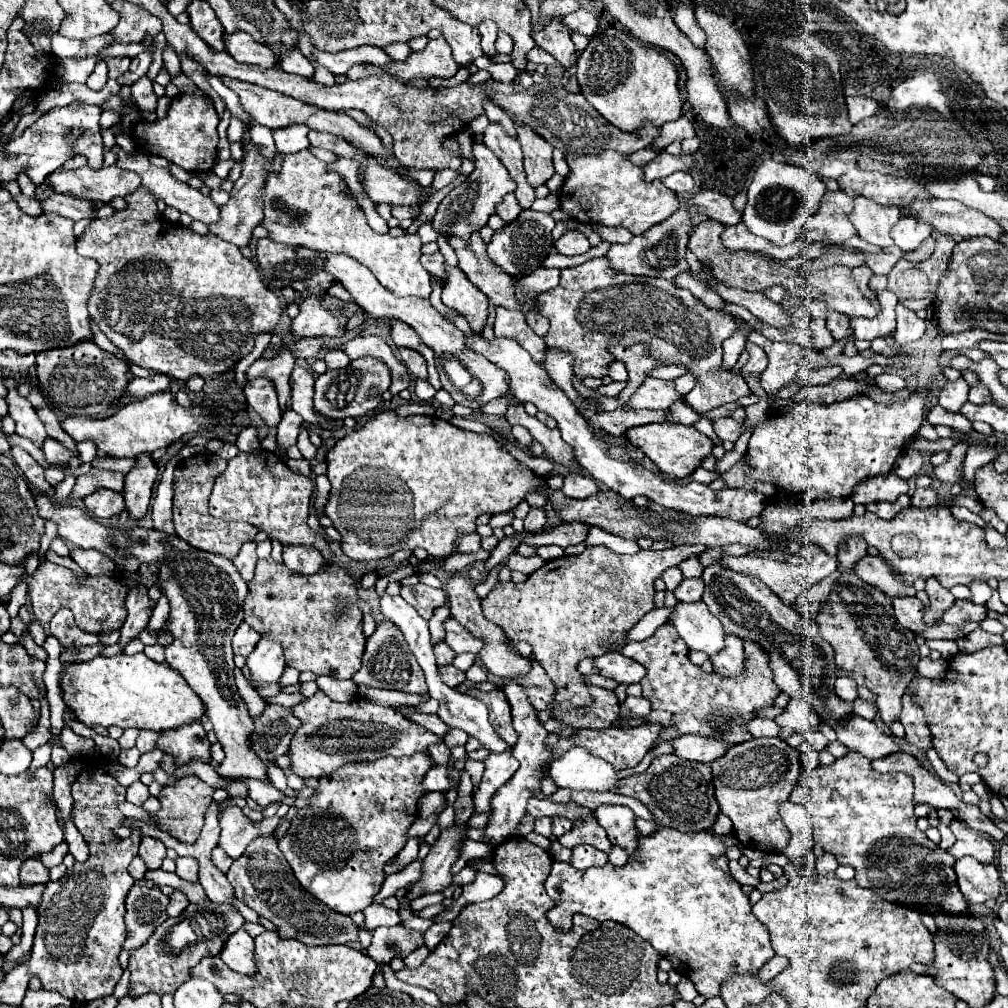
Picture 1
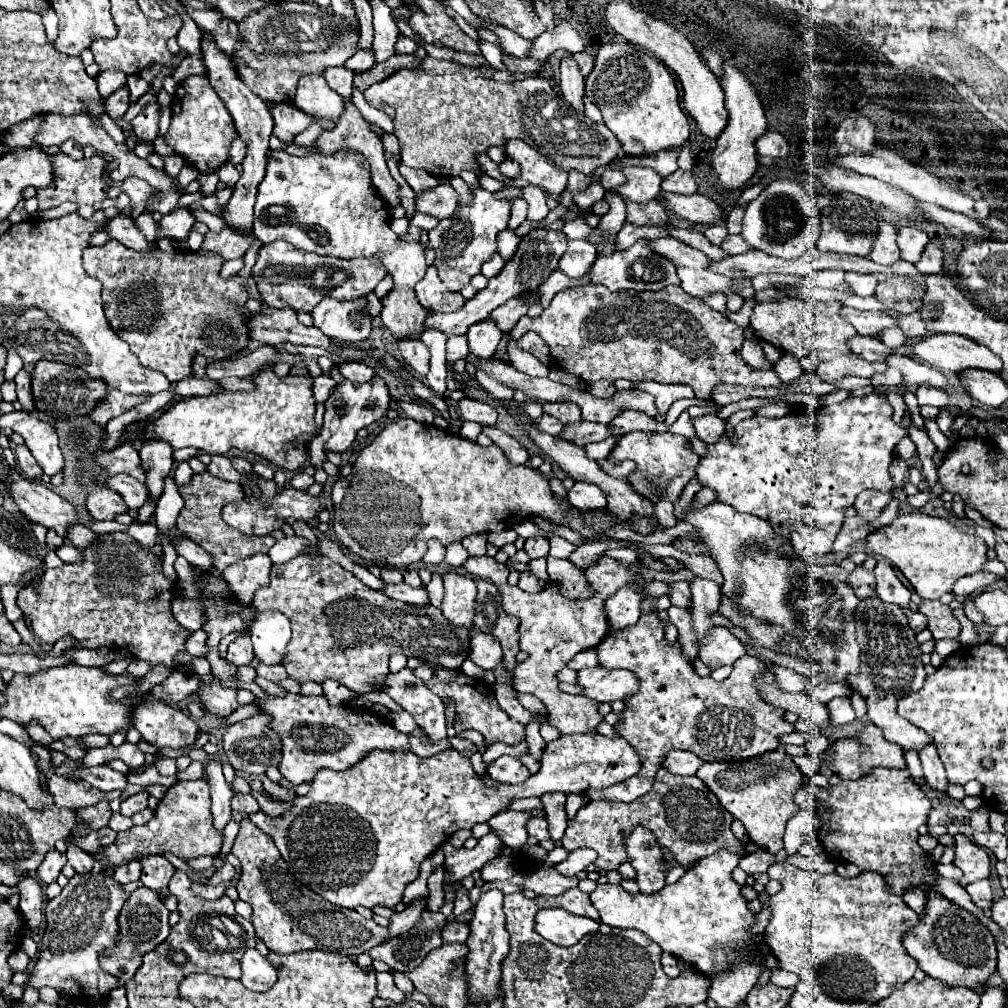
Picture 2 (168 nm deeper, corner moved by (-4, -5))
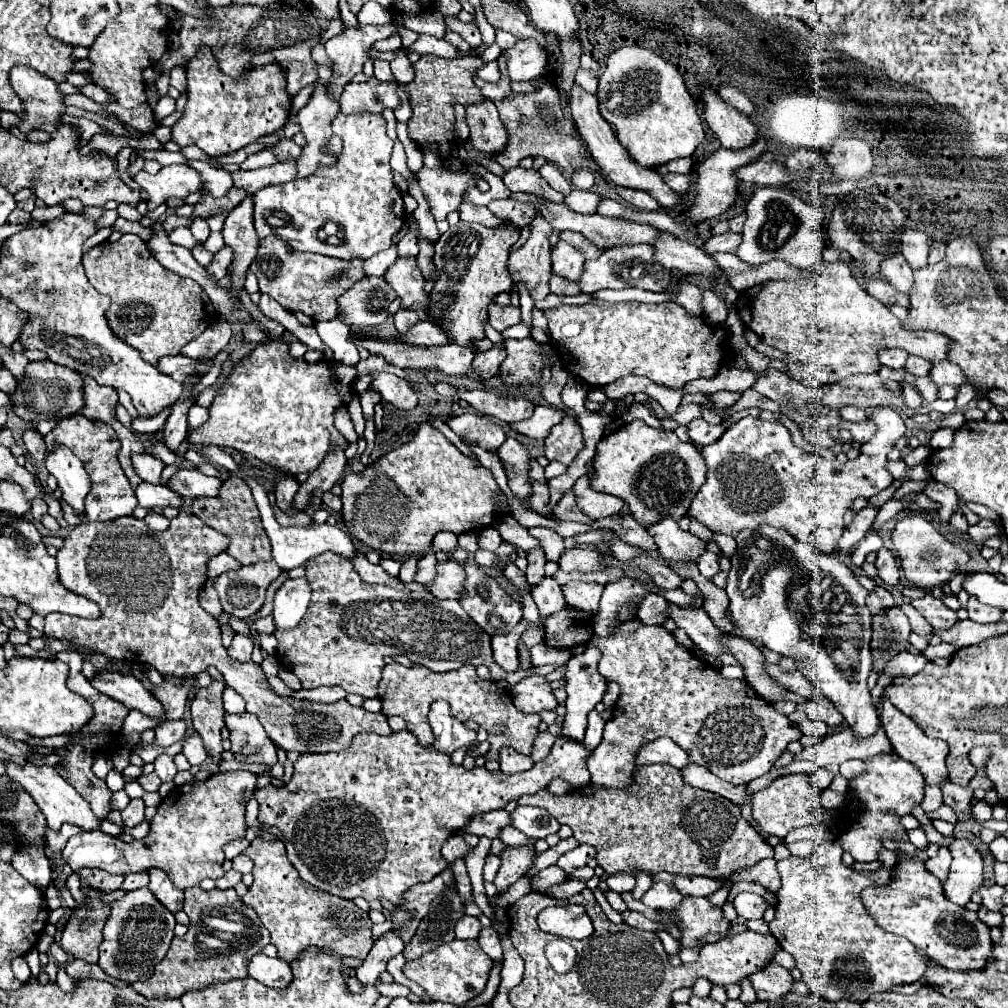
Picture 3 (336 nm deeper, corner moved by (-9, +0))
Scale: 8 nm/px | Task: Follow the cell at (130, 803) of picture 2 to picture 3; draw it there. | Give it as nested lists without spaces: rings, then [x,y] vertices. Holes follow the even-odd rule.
[[[131,799],[131,803],[121,811],[123,815],[123,825],[127,829],[139,825],[143,819],[145,819],[145,805],[141,799]]]

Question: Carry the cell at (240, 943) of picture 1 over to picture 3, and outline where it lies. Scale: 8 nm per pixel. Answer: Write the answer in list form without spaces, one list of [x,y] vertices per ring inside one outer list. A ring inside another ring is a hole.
[[[263,953],[255,955],[249,961],[249,975],[273,989],[285,989],[293,981],[293,973],[289,965],[285,965],[281,959],[271,959]]]

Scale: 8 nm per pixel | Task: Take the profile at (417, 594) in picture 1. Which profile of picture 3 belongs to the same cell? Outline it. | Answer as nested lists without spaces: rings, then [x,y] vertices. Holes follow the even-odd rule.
[[[355,551],[353,555],[353,571],[365,581],[365,583],[377,583],[377,585],[391,585],[395,589],[403,589],[403,585],[399,585],[389,573],[385,573],[385,569],[381,565],[373,565],[367,561],[367,557],[359,551]]]

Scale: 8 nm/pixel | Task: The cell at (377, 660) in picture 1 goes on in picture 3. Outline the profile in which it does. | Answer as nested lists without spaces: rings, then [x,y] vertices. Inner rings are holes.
[[[435,701],[435,705],[431,707],[429,723],[431,723],[433,733],[435,733],[433,745],[445,753],[453,753],[455,749],[469,745],[477,737],[477,733],[467,729],[461,721],[457,721],[451,715],[449,703],[443,703],[443,701]]]

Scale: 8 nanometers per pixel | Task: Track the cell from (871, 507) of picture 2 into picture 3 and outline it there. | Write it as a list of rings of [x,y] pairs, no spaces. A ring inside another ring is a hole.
[[[867,505],[865,509],[861,509],[855,515],[855,519],[843,529],[843,535],[839,537],[839,541],[837,541],[837,545],[835,545],[833,551],[843,551],[845,553],[845,551],[857,547],[857,543],[869,533],[869,529],[871,529],[873,519],[875,519],[877,513],[879,513],[879,509],[875,509],[871,505]]]

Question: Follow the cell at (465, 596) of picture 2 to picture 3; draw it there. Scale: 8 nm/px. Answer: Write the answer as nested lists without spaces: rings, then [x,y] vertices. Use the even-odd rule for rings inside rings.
[[[457,561],[437,563],[437,575],[431,583],[425,585],[437,599],[459,599],[463,589],[463,565]]]

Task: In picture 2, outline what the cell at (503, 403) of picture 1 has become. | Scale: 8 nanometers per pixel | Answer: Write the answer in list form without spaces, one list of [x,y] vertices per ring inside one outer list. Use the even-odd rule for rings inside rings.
[[[470,398],[458,400],[458,412],[460,412],[462,420],[474,420],[478,424],[490,424],[490,426],[494,426],[494,422],[498,418],[498,412],[490,404],[474,402]]]

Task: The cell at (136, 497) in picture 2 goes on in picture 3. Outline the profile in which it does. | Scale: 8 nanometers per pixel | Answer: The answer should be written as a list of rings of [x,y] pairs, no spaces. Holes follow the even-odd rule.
[[[141,483],[137,487],[137,499],[141,507],[175,507],[175,509],[183,509],[183,497],[177,495],[175,491],[163,487],[163,485],[149,485],[149,483]]]

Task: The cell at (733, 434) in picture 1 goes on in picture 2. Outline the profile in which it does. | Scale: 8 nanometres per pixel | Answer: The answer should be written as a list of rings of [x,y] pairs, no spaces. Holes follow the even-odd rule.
[[[706,414],[706,416],[692,418],[692,424],[696,428],[698,438],[702,442],[706,442],[706,444],[714,444],[714,442],[718,442],[726,434],[724,420],[718,418],[718,416],[714,416],[714,414]]]

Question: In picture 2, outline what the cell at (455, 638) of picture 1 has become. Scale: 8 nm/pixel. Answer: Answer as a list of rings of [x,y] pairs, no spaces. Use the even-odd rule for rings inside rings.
[[[478,632],[470,638],[470,656],[474,664],[478,664],[484,670],[492,670],[502,660],[502,648],[498,640],[492,634]]]

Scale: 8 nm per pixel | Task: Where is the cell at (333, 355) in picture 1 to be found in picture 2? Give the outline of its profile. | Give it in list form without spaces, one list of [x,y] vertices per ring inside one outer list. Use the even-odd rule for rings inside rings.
[[[342,362],[342,364],[336,364],[340,374],[352,382],[366,382],[370,380],[370,376],[374,376],[374,368],[366,366],[364,362]]]

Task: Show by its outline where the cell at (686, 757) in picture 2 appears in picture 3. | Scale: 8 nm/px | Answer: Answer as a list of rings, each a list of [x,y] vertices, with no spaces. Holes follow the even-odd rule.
[[[659,737],[651,743],[645,743],[635,755],[635,765],[651,765],[651,763],[669,763],[673,767],[685,767],[689,763],[687,755],[673,743],[669,737]]]

